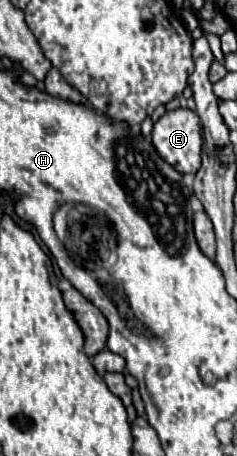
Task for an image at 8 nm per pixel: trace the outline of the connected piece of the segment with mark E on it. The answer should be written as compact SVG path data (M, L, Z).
M188 108L166 112L152 130L152 144L172 168L180 174L196 174L200 168L200 120Z

